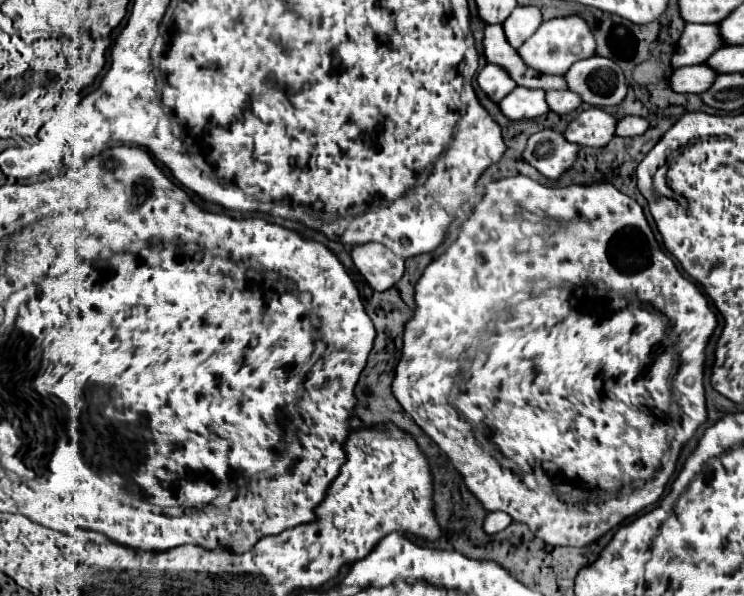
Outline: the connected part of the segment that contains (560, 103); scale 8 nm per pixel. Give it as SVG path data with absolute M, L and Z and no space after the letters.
M563 89L563 91L549 91L547 93L547 103L549 103L551 111L563 115L563 113L571 113L573 109L577 109L583 101L575 91Z

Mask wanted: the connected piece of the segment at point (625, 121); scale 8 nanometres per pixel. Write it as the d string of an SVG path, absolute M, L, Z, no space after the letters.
M627 115L627 117L619 119L615 135L619 135L619 137L635 137L635 135L645 133L647 129L649 129L649 119L639 117L639 115Z

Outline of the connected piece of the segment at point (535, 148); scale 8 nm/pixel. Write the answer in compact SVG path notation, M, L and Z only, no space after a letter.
M543 129L529 137L523 157L539 173L557 181L575 165L579 149L581 147L577 143L569 143L563 133L555 129Z

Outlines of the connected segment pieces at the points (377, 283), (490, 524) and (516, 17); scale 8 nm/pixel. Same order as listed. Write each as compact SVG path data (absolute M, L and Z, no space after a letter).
M365 243L351 249L355 267L375 291L391 289L403 277L403 259L381 243Z
M489 513L489 515L485 517L485 531L487 531L489 535L499 533L499 531L503 531L511 521L513 521L513 519L511 519L507 513Z
M525 5L525 7L513 9L513 13L509 15L509 19L503 23L507 41L515 49L519 49L537 31L537 27L541 25L541 21L543 21L541 9L535 7L535 5Z

